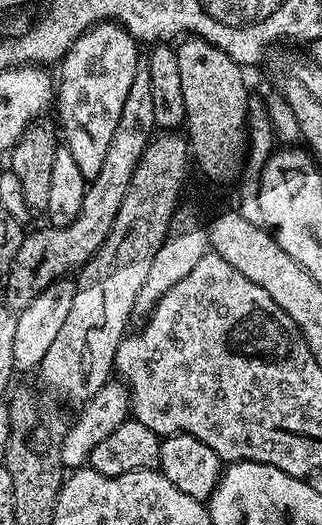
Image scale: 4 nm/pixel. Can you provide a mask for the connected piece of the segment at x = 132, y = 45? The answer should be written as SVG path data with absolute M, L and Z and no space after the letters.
M114 21L99 22L78 36L58 63L59 129L63 145L70 156L74 156L74 164L78 164L78 172L82 172L85 180L98 176L102 160L106 160L114 128L118 128L118 119L122 117L122 104L130 93L130 84L134 84L136 68L142 62L139 49L141 47L125 26Z

